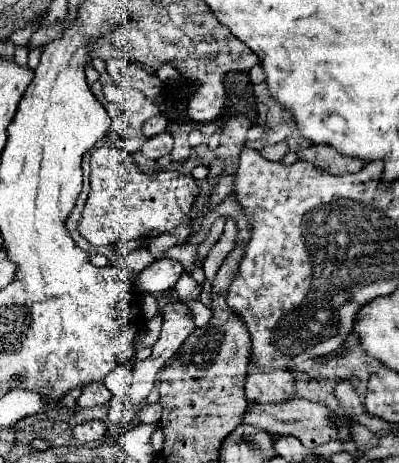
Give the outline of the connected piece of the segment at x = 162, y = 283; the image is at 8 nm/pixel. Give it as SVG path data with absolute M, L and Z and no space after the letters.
M159 258L145 268L137 278L139 292L165 292L171 290L183 274L183 264L173 258Z

